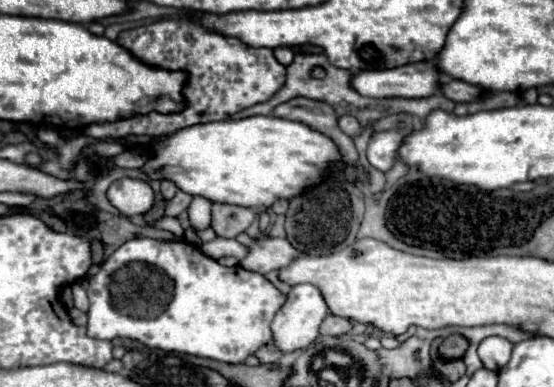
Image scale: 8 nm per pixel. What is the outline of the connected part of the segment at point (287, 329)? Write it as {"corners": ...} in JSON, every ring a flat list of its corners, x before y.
{"corners":[[294,285,292,291,288,293,286,303,282,305,282,309,274,315,272,319,272,333,274,333,274,347,280,349,282,353,290,353,296,349,306,349,310,347,316,337,318,337,318,329,320,323,324,321,324,317,330,313,330,309,326,309,326,301,322,297,322,293,318,293,318,287,314,285]]}

